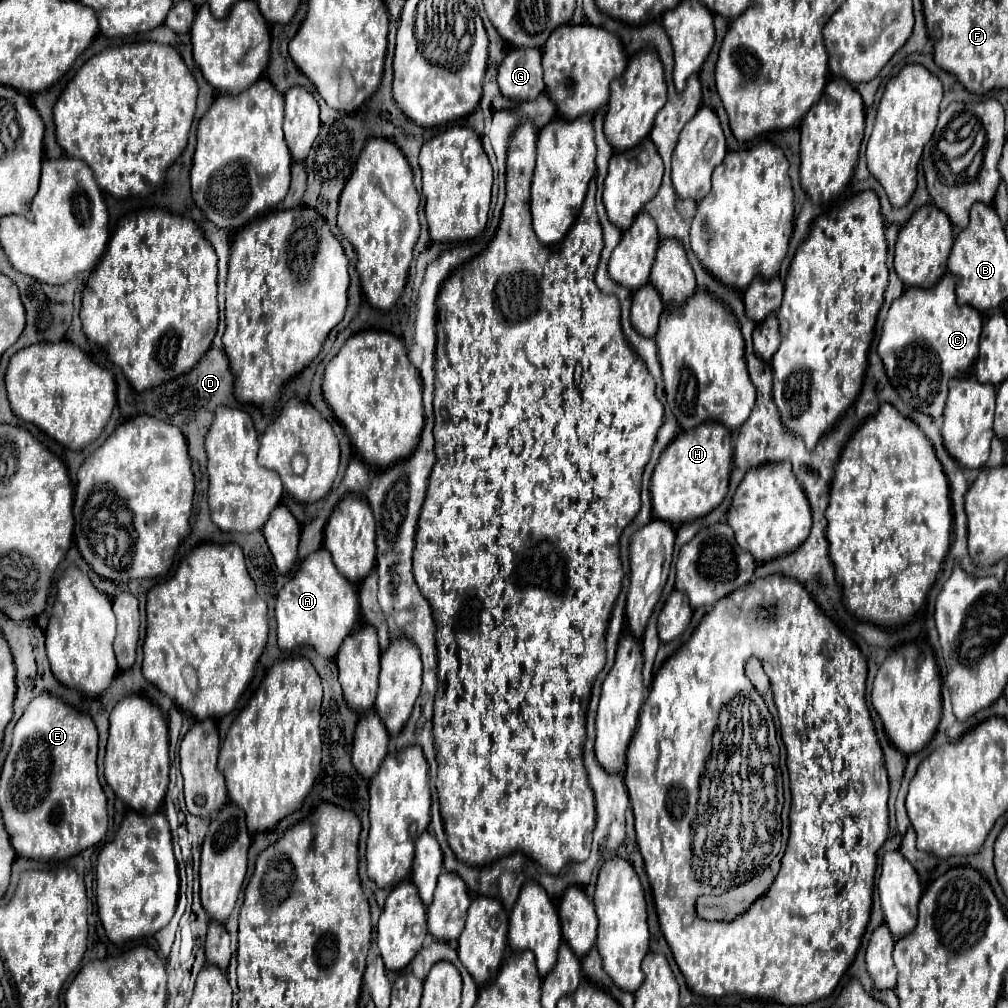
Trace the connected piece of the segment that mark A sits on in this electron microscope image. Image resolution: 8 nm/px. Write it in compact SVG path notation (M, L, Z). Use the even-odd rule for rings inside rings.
M321 547L301 563L297 575L277 593L275 619L281 649L309 645L319 653L319 657L335 659L343 639L361 625L359 595L355 587L337 571L331 553Z

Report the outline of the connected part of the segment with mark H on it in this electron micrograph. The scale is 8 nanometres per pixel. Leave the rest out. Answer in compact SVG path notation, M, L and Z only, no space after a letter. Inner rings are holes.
M701 423L691 431L683 431L663 451L653 477L651 477L651 499L653 513L671 525L689 523L711 513L727 495L727 483L731 473L731 431L721 423Z

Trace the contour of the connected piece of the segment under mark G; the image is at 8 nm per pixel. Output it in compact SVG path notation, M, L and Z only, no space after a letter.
M513 49L507 53L497 73L499 89L505 97L515 101L533 101L545 91L541 51L539 49Z

